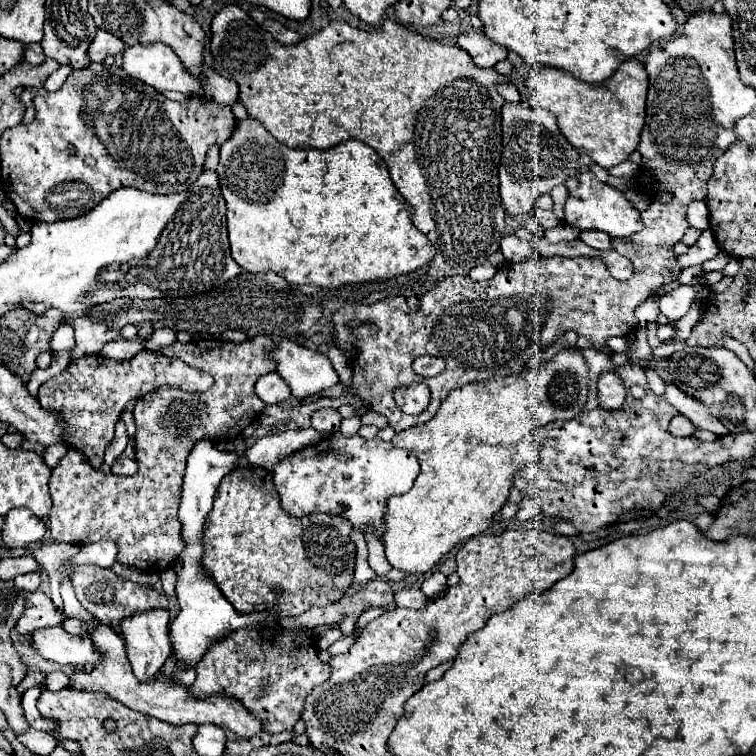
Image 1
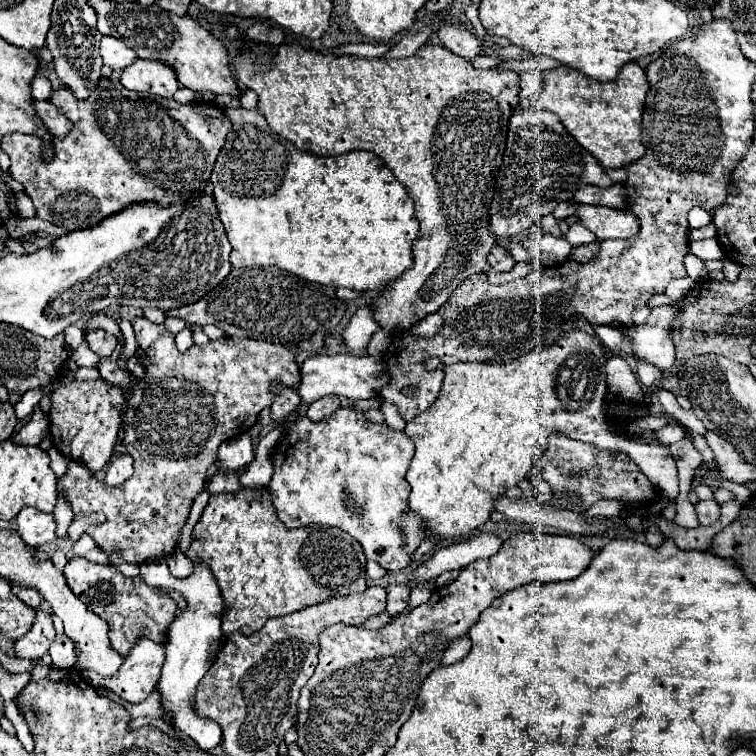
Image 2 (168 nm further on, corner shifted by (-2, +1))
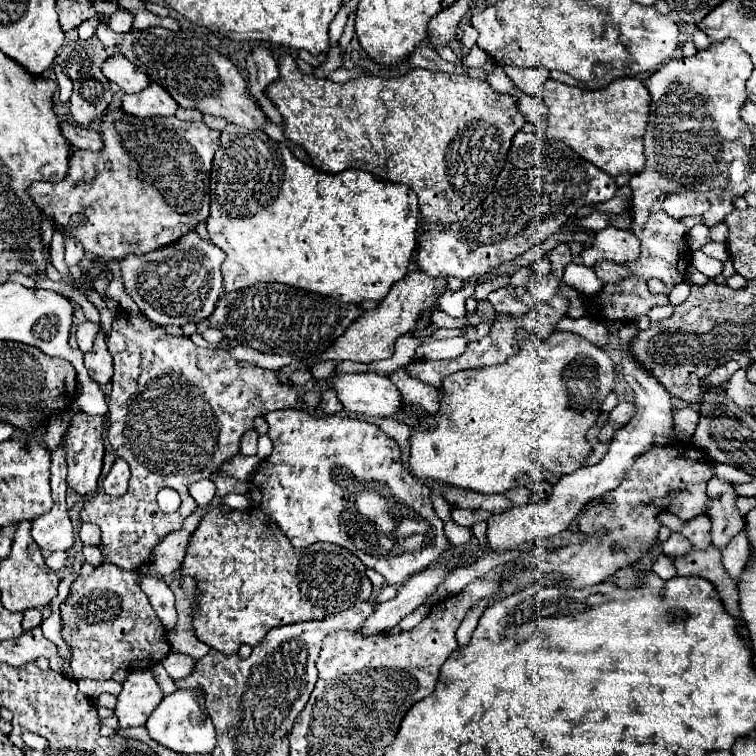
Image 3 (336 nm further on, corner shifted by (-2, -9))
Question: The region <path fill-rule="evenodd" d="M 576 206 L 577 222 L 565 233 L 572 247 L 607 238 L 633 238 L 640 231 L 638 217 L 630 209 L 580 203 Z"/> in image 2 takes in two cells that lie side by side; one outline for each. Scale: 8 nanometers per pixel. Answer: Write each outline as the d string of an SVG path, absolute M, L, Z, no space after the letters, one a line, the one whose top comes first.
M580 203L576 206L579 225L594 233L597 241L633 238L640 231L638 217L630 209Z
M575 222L568 228L565 233L566 240L572 247L580 246L582 244L590 244L597 241L594 233L590 233L590 230L584 228L584 226L579 225L579 222Z

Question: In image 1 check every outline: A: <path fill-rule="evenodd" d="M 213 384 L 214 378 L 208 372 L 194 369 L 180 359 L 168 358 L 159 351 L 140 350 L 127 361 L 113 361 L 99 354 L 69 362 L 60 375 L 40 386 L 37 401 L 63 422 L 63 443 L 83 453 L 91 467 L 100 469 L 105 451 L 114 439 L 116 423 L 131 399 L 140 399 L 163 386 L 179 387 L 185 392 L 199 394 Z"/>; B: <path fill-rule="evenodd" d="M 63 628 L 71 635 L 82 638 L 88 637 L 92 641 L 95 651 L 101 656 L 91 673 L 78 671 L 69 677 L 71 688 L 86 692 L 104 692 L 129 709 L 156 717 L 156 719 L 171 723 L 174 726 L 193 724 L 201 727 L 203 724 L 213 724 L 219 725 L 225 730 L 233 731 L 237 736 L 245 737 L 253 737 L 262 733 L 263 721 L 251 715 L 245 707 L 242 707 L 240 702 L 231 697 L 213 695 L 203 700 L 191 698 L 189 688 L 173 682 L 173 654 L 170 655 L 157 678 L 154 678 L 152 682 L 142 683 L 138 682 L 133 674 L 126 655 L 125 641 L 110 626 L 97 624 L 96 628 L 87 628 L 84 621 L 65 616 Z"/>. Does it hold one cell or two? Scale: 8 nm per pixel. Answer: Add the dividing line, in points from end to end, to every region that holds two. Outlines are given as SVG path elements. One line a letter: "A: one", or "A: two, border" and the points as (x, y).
A: one
B: one

